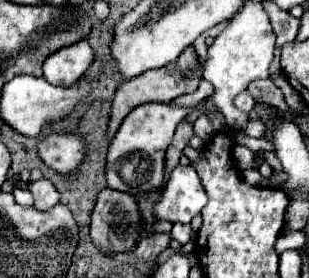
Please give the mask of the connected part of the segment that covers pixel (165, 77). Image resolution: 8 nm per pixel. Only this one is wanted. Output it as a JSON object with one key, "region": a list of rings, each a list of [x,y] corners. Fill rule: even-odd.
{"region":[[[187,47],[173,63],[169,63],[167,67],[161,67],[161,69],[151,69],[151,71],[145,71],[125,83],[121,83],[115,91],[115,97],[113,97],[113,103],[111,103],[111,119],[109,119],[109,127],[107,127],[107,137],[113,137],[115,131],[119,129],[121,121],[139,105],[143,103],[171,103],[175,97],[179,95],[185,95],[185,93],[195,93],[197,91],[197,83],[201,79],[201,65],[197,61],[197,55],[195,55],[195,49],[193,47]]]}

